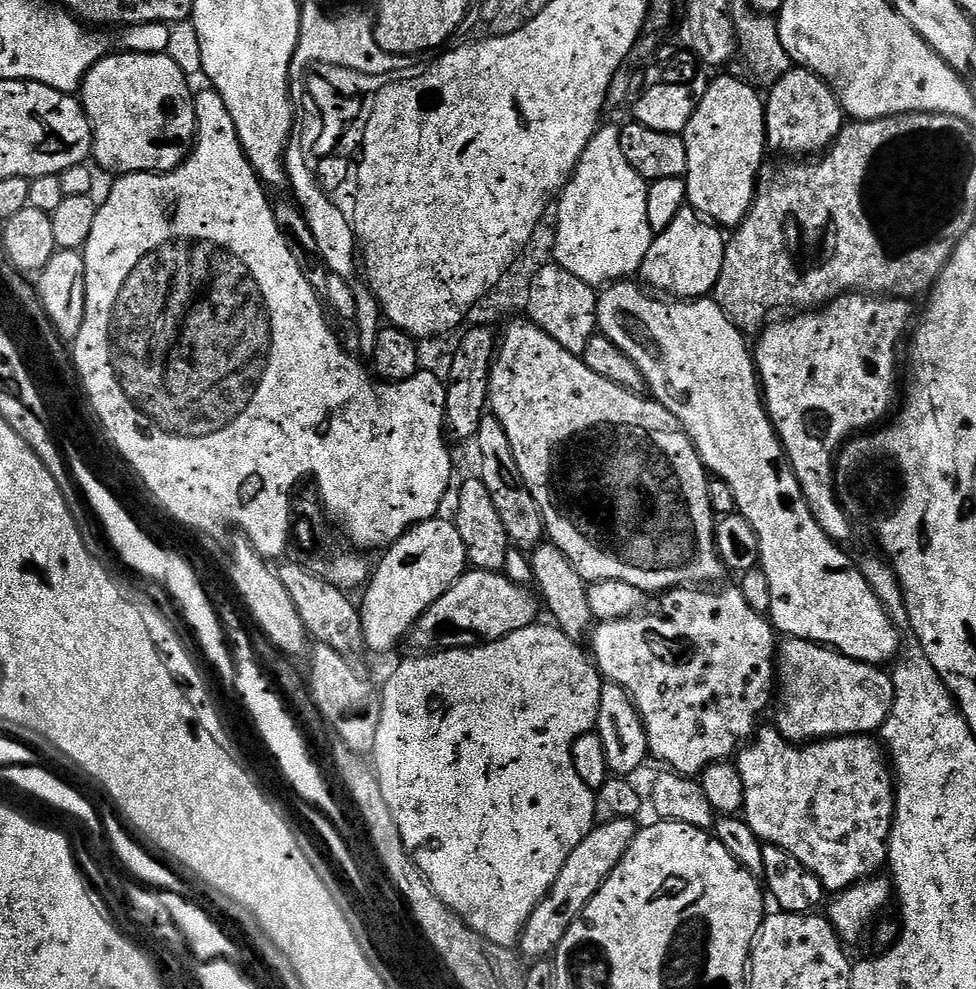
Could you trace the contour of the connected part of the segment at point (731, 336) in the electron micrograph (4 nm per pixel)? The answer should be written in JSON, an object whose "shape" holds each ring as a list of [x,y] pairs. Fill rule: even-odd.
{"shape":[[[628,278],[617,280],[609,283],[597,295],[599,331],[606,338],[610,338],[610,342],[614,342],[614,346],[618,346],[618,350],[622,350],[622,354],[626,354],[626,358],[630,358],[630,362],[634,362],[634,366],[640,371],[641,381],[646,385],[646,388],[648,384],[649,390],[652,391],[649,392],[651,399],[659,402],[666,410],[670,410],[670,414],[674,414],[674,418],[678,418],[685,434],[690,438],[690,442],[700,455],[700,461],[702,461],[704,467],[715,479],[717,476],[718,479],[724,480],[725,486],[732,491],[732,500],[736,503],[735,511],[744,516],[746,522],[754,528],[754,534],[758,536],[758,550],[760,551],[759,567],[764,570],[766,579],[770,584],[770,623],[773,629],[788,638],[796,637],[812,640],[816,644],[827,645],[831,649],[836,649],[842,655],[848,656],[850,659],[860,660],[862,663],[884,666],[887,660],[893,659],[892,661],[895,661],[902,648],[901,633],[898,631],[897,625],[890,622],[882,602],[876,597],[874,590],[870,590],[866,578],[862,578],[862,574],[855,566],[853,557],[851,555],[848,557],[840,549],[843,547],[837,541],[832,540],[818,526],[818,522],[802,494],[800,483],[792,469],[792,463],[789,462],[787,454],[784,453],[784,447],[780,445],[780,437],[776,434],[776,428],[768,417],[768,409],[764,407],[762,389],[756,374],[756,362],[753,353],[750,351],[750,344],[744,341],[747,340],[745,333],[741,332],[739,327],[725,316],[722,309],[717,306],[715,299],[693,298],[683,302],[673,302],[671,299],[661,298],[659,295],[645,290],[639,283],[636,283],[637,285],[632,283],[636,282]]]}

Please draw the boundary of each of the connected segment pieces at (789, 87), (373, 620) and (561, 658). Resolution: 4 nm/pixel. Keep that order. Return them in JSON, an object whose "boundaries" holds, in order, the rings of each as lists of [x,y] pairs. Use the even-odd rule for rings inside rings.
{"boundaries":[[[[793,66],[767,92],[764,121],[771,151],[785,152],[788,158],[812,158],[831,148],[832,141],[840,136],[846,123],[844,108],[833,94],[832,87],[808,68]]],[[[443,518],[415,524],[381,556],[384,557],[381,558],[380,565],[377,568],[375,565],[374,571],[363,589],[364,601],[361,599],[358,604],[362,618],[364,646],[369,653],[388,652],[391,648],[398,647],[400,639],[403,636],[405,639],[411,633],[414,625],[422,618],[422,614],[426,614],[428,607],[434,602],[438,602],[438,598],[442,598],[442,594],[446,594],[446,590],[450,590],[450,586],[454,586],[457,578],[463,576],[469,567],[466,546],[462,546],[462,534],[458,534],[456,525],[451,519],[443,520]]],[[[537,622],[526,626],[526,630],[514,630],[514,634],[510,634],[501,640],[489,640],[483,644],[469,646],[467,648],[448,648],[444,652],[434,652],[431,654],[412,654],[409,660],[404,660],[392,673],[388,676],[384,688],[382,684],[382,699],[380,702],[380,721],[378,722],[378,738],[374,742],[370,756],[376,759],[374,763],[374,771],[378,782],[382,786],[382,798],[386,798],[386,806],[390,810],[390,814],[394,818],[394,822],[398,826],[398,834],[402,838],[402,842],[406,846],[408,855],[412,857],[412,861],[418,866],[418,870],[428,879],[428,884],[434,890],[434,894],[438,894],[438,898],[442,898],[442,902],[446,902],[446,906],[451,912],[457,912],[464,920],[469,928],[472,928],[485,941],[500,944],[502,947],[512,948],[520,939],[520,931],[526,926],[526,922],[530,918],[530,914],[534,914],[534,910],[542,902],[542,898],[554,886],[554,882],[558,878],[558,874],[562,870],[562,866],[566,862],[566,858],[570,858],[570,854],[574,850],[574,846],[578,846],[578,842],[582,842],[582,838],[586,838],[586,834],[590,834],[596,819],[596,793],[593,789],[586,786],[586,782],[582,782],[582,778],[578,778],[578,770],[574,770],[574,762],[572,761],[572,743],[578,738],[582,738],[587,732],[593,731],[598,718],[598,710],[600,709],[600,691],[604,689],[605,681],[596,670],[595,663],[580,649],[581,645],[575,640],[571,640],[566,633],[553,626],[551,623],[543,624]]]]}

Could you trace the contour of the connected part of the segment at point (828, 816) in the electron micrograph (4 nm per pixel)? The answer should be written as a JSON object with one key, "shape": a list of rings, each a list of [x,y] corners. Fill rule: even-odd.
{"shape":[[[775,726],[761,727],[751,741],[741,747],[734,760],[744,791],[742,818],[748,823],[750,830],[754,830],[756,837],[765,845],[781,848],[786,850],[786,854],[798,858],[798,862],[802,862],[802,866],[806,866],[806,870],[810,870],[810,874],[814,874],[818,878],[818,882],[822,882],[825,893],[828,894],[841,892],[854,886],[860,880],[877,875],[888,862],[888,839],[892,833],[892,815],[896,812],[896,790],[885,749],[877,741],[876,745],[872,740],[874,739],[871,735],[832,736],[828,739],[799,744],[792,743],[780,736],[780,732]]]}

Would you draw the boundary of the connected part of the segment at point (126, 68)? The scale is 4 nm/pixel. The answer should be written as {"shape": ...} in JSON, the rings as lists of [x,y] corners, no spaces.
{"shape":[[[117,51],[118,54],[109,54],[99,60],[84,76],[83,85],[78,93],[78,99],[84,106],[84,112],[92,127],[92,154],[91,159],[97,160],[102,167],[112,174],[127,174],[129,172],[172,172],[188,159],[196,142],[196,98],[194,88],[188,85],[189,77],[176,65],[167,54],[142,54],[141,52]]]}

